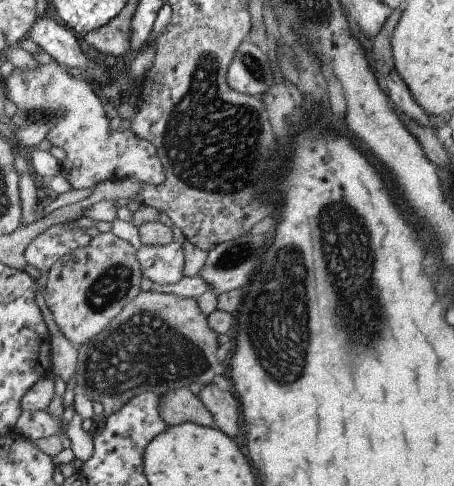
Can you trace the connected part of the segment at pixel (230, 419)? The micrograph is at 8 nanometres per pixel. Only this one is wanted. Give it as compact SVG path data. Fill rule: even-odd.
M209 382L199 390L197 396L211 414L214 427L233 438L239 426L239 410L231 393L220 391L213 382Z

